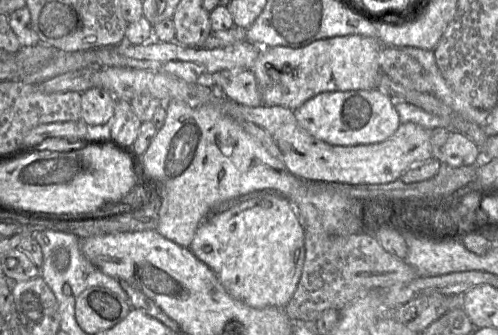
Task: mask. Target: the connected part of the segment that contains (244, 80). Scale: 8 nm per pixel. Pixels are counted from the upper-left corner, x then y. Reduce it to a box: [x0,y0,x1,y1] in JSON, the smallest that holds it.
[214,69,263,107]

